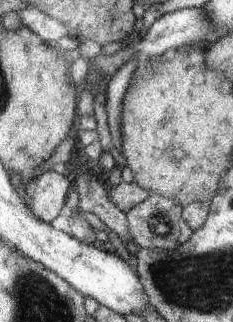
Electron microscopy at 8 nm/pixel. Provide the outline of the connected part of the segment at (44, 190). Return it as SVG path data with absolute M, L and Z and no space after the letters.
M52 169L34 176L27 184L26 205L36 217L51 223L54 218L64 214L66 200L73 181Z

